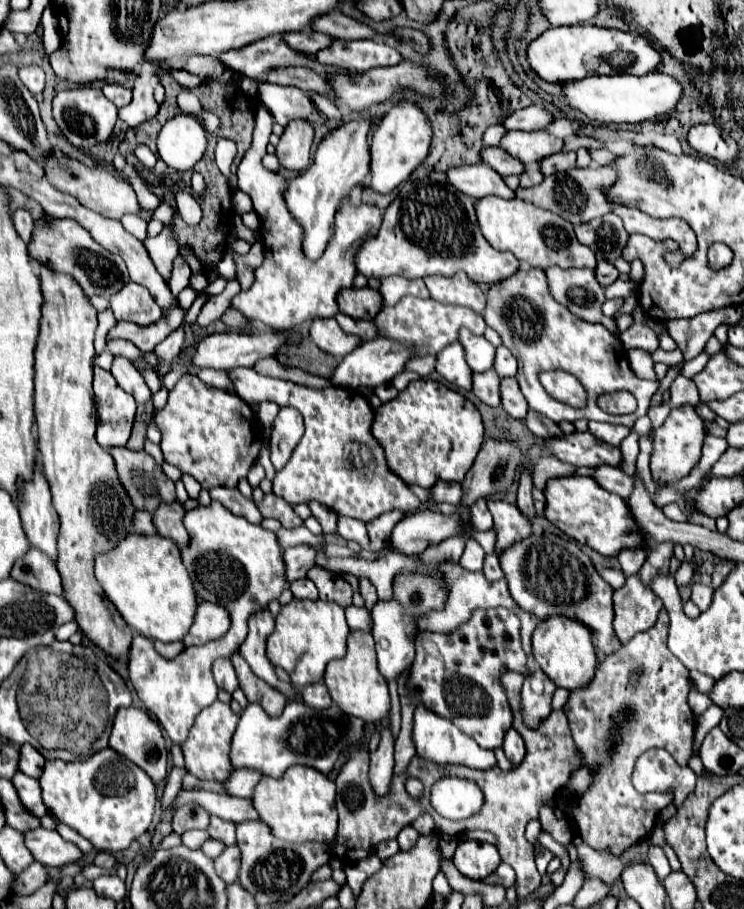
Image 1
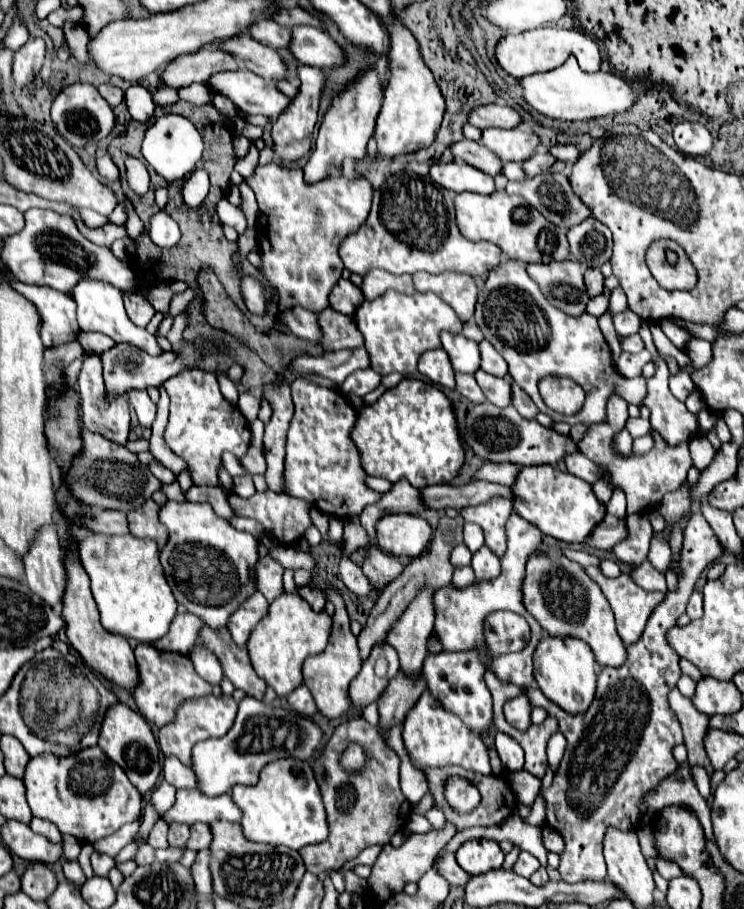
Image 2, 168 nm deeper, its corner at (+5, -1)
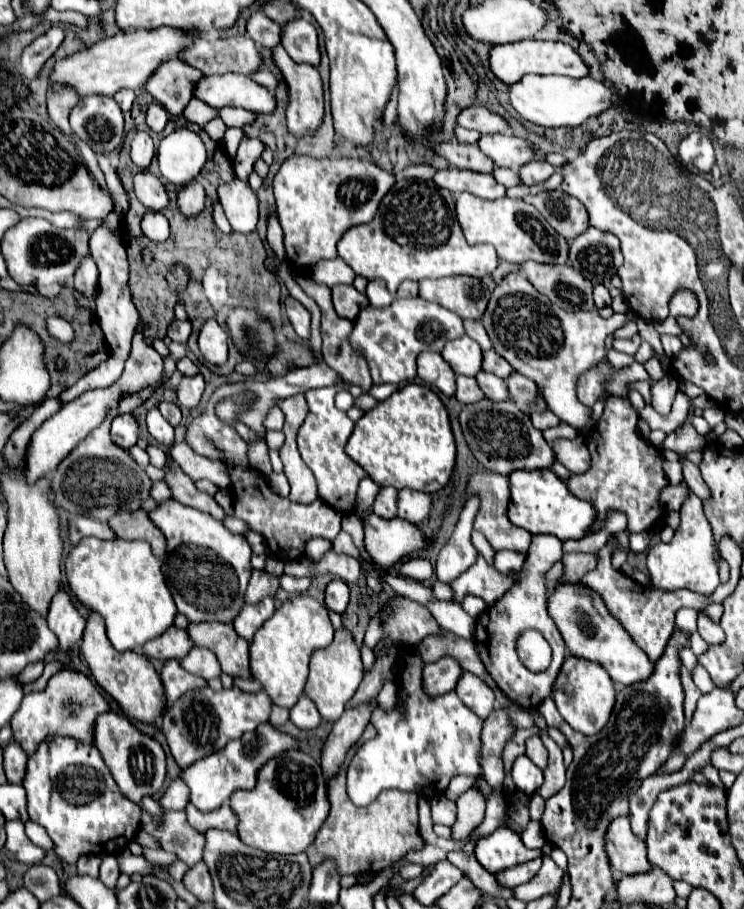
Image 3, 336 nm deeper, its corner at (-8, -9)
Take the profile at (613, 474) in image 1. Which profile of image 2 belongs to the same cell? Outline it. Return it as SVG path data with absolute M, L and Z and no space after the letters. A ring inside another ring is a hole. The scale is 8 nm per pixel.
M581 452L569 454L569 458L563 458L563 462L567 466L567 472L585 480L587 484L595 484L601 478L601 470L595 466L595 462L585 458Z

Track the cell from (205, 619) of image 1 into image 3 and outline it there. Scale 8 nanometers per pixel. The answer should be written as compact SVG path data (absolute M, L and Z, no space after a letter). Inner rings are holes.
M172 626L170 630L166 630L166 634L162 634L162 638L146 642L142 652L146 656L158 658L158 660L170 660L170 658L182 660L192 646L194 646L194 642L190 640L190 634L182 628Z

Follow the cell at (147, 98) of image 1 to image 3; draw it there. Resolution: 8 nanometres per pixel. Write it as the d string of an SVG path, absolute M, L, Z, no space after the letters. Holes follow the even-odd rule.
M158 102L150 104L148 114L146 114L146 124L148 124L148 128L154 130L154 132L162 132L164 126L166 126L166 122L168 122L168 112L166 112L166 108L164 108L162 104L158 104Z

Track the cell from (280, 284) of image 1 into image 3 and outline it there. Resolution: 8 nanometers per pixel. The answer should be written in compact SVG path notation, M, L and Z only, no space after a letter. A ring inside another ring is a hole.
M290 156L274 176L274 198L276 198L276 208L278 208L278 218L280 226L284 230L284 250L286 250L286 260L292 268L300 272L308 272L314 268L320 260L332 260L336 258L336 244L342 238L342 234L360 224L372 222L380 200L384 194L390 190L394 184L394 176L386 170L380 170L372 162L358 160L358 158L324 158L324 160L314 160L310 156Z

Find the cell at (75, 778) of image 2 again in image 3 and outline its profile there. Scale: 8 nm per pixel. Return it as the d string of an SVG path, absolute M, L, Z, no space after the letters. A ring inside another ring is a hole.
M46 738L36 754L30 756L24 788L30 820L48 830L56 844L56 854L68 864L76 862L82 854L116 854L128 848L140 830L144 806L118 790L110 768L94 746L74 738Z

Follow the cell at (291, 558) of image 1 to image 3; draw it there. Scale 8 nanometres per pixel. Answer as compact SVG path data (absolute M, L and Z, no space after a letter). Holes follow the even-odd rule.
M254 570L250 578L250 586L246 590L246 602L254 604L266 596L274 598L278 590L280 590L280 576L268 574L264 570Z

